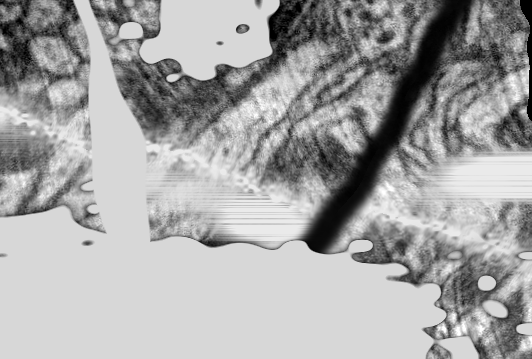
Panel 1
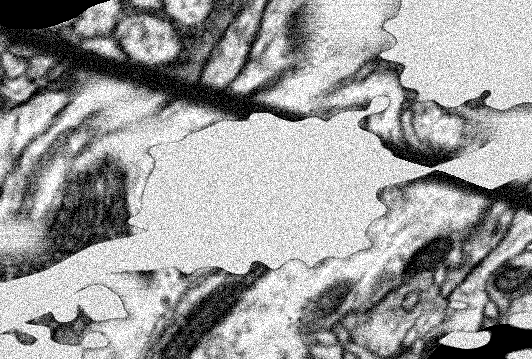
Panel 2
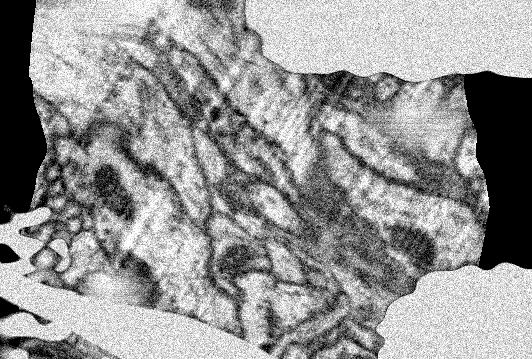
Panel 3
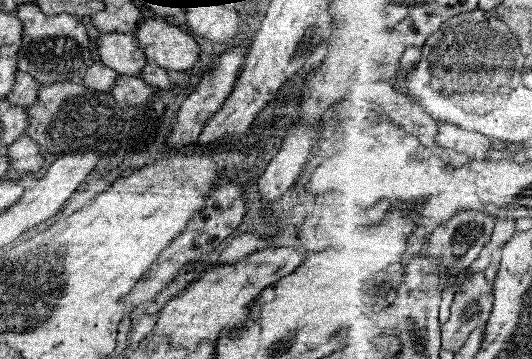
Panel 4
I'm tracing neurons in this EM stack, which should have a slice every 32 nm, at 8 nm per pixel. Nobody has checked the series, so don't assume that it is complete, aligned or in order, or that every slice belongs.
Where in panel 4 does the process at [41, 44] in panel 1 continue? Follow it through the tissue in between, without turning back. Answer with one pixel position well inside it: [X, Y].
[120, 53]

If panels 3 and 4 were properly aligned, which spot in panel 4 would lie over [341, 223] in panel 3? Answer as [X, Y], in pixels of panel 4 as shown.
[284, 109]

